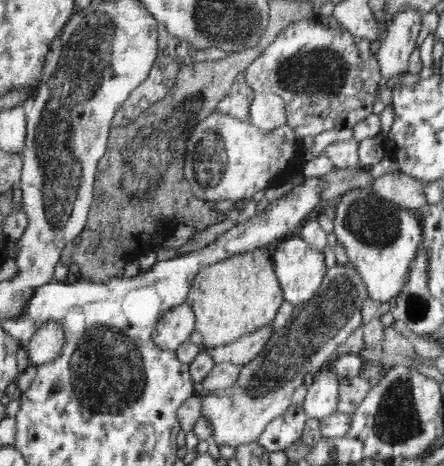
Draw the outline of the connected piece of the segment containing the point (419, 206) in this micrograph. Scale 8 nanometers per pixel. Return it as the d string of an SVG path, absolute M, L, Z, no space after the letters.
M398 170L390 174L381 174L370 184L370 189L379 197L398 204L411 212L423 211L428 203L422 192L424 184L410 178Z

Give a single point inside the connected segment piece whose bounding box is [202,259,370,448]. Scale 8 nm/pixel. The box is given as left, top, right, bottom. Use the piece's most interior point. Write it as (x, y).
(265, 389)

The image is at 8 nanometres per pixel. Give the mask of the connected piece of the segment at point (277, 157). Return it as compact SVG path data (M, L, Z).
M215 110L194 128L188 142L184 173L192 194L207 203L251 198L268 186L286 184L292 180L291 175L304 174L306 166L306 162L300 161L302 147L296 143L292 127L286 124L266 131L254 126L250 118L240 119Z

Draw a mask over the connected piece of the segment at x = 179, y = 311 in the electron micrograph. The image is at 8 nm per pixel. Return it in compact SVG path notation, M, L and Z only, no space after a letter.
M188 303L167 310L156 323L153 339L159 348L176 351L196 330L196 313Z

